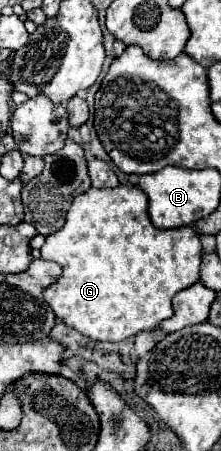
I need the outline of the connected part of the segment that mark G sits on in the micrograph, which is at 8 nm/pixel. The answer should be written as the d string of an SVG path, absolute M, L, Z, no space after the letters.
M127 184L117 188L91 188L73 198L63 228L45 238L41 258L53 260L63 268L59 280L43 290L43 300L53 308L55 316L91 340L121 342L143 330L155 330L163 320L173 316L171 298L199 280L201 242L191 226L171 230L155 228L147 214L147 194Z

